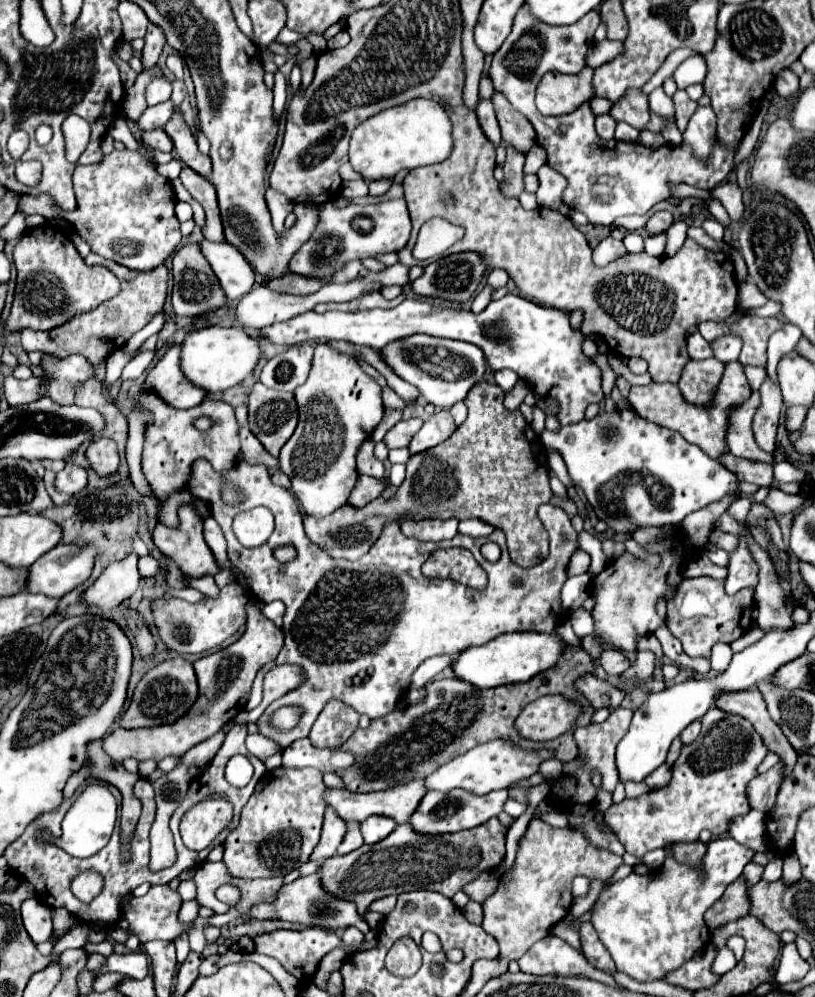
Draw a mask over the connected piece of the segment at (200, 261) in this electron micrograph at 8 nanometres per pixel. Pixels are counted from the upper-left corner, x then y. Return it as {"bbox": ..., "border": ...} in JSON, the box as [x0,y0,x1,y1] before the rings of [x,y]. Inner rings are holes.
{"bbox":[172,243,228,319],"border":[[[188,243],[188,245],[180,247],[174,253],[174,257],[172,257],[172,275],[174,275],[172,307],[174,307],[176,315],[198,319],[198,317],[204,317],[210,311],[218,311],[220,307],[226,305],[228,299],[224,297],[224,289],[222,289],[220,281],[214,277],[212,267],[208,265],[206,257],[200,253],[198,243]]]}

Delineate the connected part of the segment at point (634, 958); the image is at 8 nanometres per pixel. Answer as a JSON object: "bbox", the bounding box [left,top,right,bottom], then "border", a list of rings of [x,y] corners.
{"bbox":[590,837,754,981],"border":[[[722,837],[710,841],[700,865],[680,865],[668,851],[662,869],[650,875],[628,875],[608,885],[592,907],[590,923],[610,951],[616,969],[636,981],[654,981],[688,961],[710,937],[704,913],[742,875],[752,855],[754,851],[742,847],[732,837]]]}

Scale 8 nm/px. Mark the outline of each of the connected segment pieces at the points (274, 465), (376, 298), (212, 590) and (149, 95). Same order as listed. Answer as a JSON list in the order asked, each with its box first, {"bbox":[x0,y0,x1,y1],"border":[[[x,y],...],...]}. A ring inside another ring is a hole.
[{"bbox":[240,425,278,469],"border":[[[248,425],[240,429],[240,441],[242,441],[242,461],[248,465],[268,465],[270,469],[278,469],[278,459],[274,459],[262,443],[252,435]]]},{"bbox":[316,293,404,311],"border":[[[370,293],[370,295],[364,295],[356,301],[350,301],[350,303],[336,303],[336,305],[322,305],[322,307],[316,307],[316,311],[330,311],[330,309],[338,309],[338,311],[362,311],[362,309],[390,309],[390,307],[396,307],[398,303],[402,303],[404,297],[396,297],[392,301],[386,301],[380,293]]]},{"bbox":[188,577,220,597],"border":[[[200,577],[200,579],[190,579],[190,583],[188,583],[190,587],[194,587],[194,589],[198,589],[198,591],[202,591],[204,595],[210,595],[210,597],[216,597],[216,593],[220,591],[218,587],[216,587],[216,583],[214,583],[214,577]]]},{"bbox":[146,79,172,107],"border":[[[154,79],[146,89],[146,101],[152,107],[152,105],[158,105],[158,103],[170,99],[170,93],[172,93],[172,85],[168,81]]]}]

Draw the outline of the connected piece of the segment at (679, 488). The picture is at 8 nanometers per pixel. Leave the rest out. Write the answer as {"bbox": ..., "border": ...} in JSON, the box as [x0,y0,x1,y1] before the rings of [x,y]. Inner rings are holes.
{"bbox":[540,391,742,533],"border":[[[618,391],[612,393],[612,401],[614,401],[614,409],[610,413],[602,411],[590,421],[584,419],[580,423],[566,425],[558,433],[544,431],[540,437],[546,447],[556,449],[562,455],[572,483],[584,491],[598,519],[602,519],[608,527],[620,533],[630,533],[638,527],[648,527],[648,525],[654,525],[654,527],[678,525],[684,521],[686,515],[698,509],[704,509],[710,503],[716,503],[724,497],[740,497],[742,481],[740,477],[736,477],[736,473],[726,469],[720,461],[712,461],[712,457],[708,457],[700,447],[684,441],[680,433],[658,427],[642,419]],[[610,423],[618,429],[618,435],[608,441],[604,439],[604,427]],[[654,483],[656,483],[656,505],[652,499]]]}

